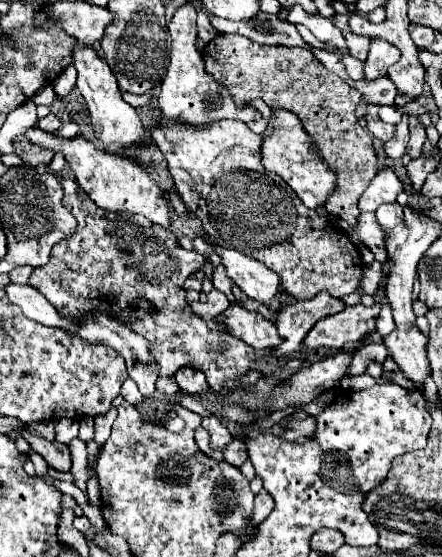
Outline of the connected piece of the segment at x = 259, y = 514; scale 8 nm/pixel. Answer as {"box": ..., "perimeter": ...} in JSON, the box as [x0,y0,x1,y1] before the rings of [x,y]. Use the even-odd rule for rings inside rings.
{"box":[250,491,274,527],"perimeter":[[[260,491],[254,499],[254,511],[250,515],[250,527],[256,527],[258,523],[262,523],[266,519],[266,515],[270,515],[272,509],[274,509],[274,501],[270,499],[270,495],[266,495],[266,491]]]}

